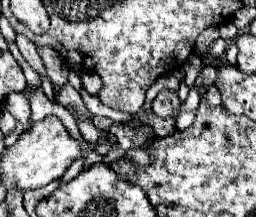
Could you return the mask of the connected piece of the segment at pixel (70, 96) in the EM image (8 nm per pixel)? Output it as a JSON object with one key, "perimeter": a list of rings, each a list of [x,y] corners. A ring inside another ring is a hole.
{"perimeter":[[[53,84],[53,92],[57,92],[55,102],[61,104],[63,108],[67,108],[71,114],[75,114],[77,120],[85,118],[85,120],[93,120],[93,114],[87,110],[87,106],[83,104],[81,94],[71,86],[71,84],[63,84],[63,86],[55,86]]]}

